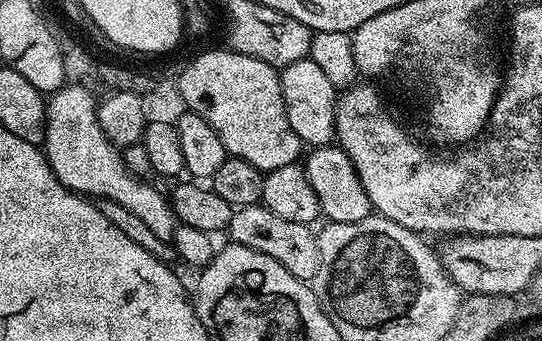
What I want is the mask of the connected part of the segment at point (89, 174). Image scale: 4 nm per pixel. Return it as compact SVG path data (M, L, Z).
M71 84L51 93L46 104L48 129L42 151L48 158L52 173L71 192L79 192L85 198L117 200L126 206L126 210L134 210L156 237L171 241L178 221L169 197L165 193L163 196L154 185L147 184L147 179L127 168L121 149L102 130L97 97L92 97L82 85Z

